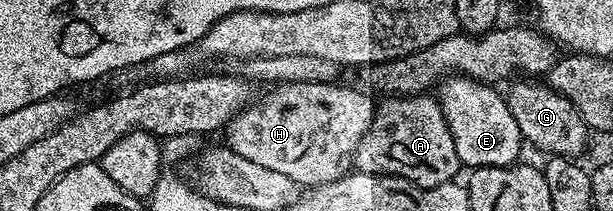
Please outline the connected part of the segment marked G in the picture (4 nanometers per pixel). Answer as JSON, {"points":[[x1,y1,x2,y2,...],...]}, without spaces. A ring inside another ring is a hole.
{"points":[[521,78,513,83,517,82,518,84,511,85,509,92,507,91,507,99,511,114,519,125,522,141,528,147,530,144,531,147,545,152,546,157,581,158,589,144,591,129,586,126,584,118,574,110,573,103,549,87,548,83,534,82,529,78]]}

